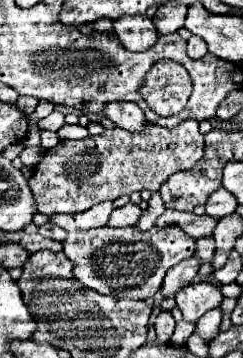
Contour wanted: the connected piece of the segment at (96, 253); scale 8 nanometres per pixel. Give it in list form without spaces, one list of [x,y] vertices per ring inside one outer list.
[[[102,227],[102,229],[68,233],[64,241],[64,253],[68,255],[68,259],[74,261],[74,273],[80,283],[84,283],[86,287],[102,295],[120,295],[120,297],[136,297],[136,299],[148,299],[156,295],[162,287],[166,271],[176,263],[190,259],[194,251],[196,251],[196,241],[188,239],[188,235],[184,235],[184,231],[180,231],[178,227],[168,227],[168,231],[160,231],[158,227],[152,227],[146,233],[138,233],[132,227],[124,227],[124,229]]]

